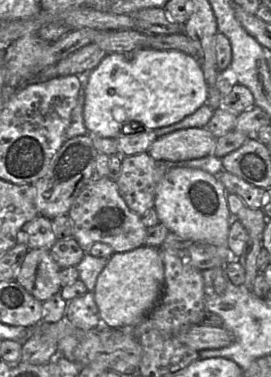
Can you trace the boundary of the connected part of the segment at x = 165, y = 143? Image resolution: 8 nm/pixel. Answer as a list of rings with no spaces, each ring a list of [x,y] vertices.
[[[205,127],[184,128],[158,137],[147,151],[156,160],[184,162],[214,154],[216,140]]]

